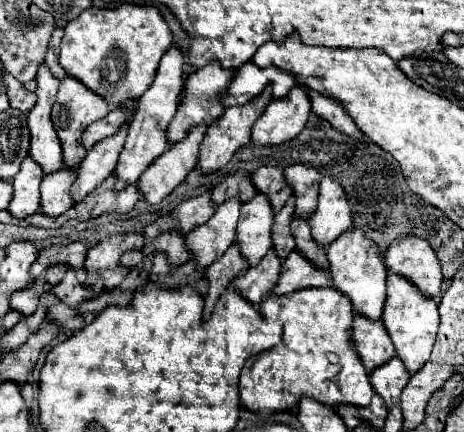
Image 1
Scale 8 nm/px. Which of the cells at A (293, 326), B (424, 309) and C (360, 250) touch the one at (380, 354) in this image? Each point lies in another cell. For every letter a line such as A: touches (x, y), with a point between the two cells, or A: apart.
A: touches (356, 347)
B: touches (389, 336)
C: touches (368, 317)

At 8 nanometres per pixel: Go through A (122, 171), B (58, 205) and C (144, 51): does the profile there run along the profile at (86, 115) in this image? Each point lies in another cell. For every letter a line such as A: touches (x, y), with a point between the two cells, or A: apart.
A: apart
B: touches (70, 167)
C: touches (90, 89)

